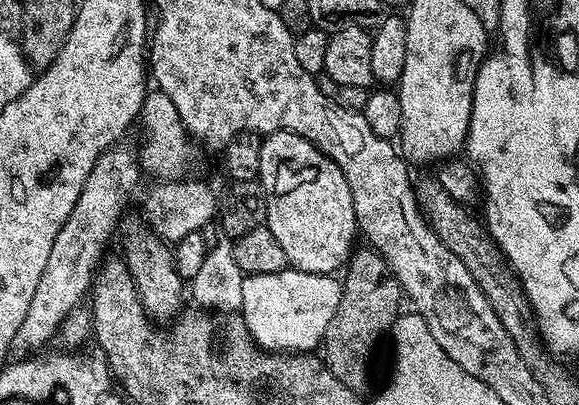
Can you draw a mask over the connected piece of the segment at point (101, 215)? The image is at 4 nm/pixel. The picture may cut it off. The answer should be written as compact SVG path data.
M122 147L108 149L98 159L96 166L92 166L92 174L88 182L84 182L84 190L80 190L80 198L76 198L76 206L72 214L68 214L68 222L64 222L60 234L56 234L44 274L40 274L36 294L32 294L28 314L24 314L24 322L18 331L17 339L20 342L22 340L32 346L46 343L54 331L57 333L63 327L62 319L81 302L82 295L85 292L87 295L103 259L102 247L109 242L122 214L122 206L140 177L140 160L135 149L133 152L130 148Z

